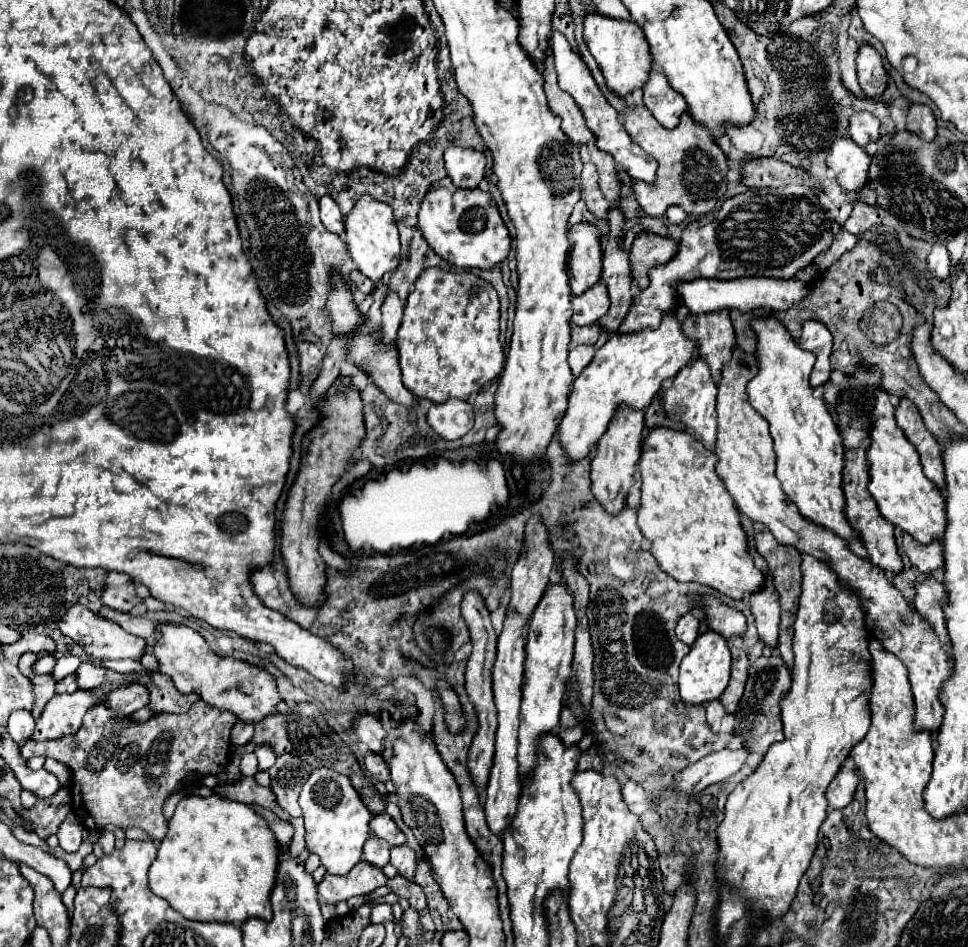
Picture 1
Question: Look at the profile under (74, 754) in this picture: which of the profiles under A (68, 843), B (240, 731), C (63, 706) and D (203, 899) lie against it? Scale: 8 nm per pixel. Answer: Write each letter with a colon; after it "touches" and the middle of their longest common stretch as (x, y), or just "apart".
A: touches (79, 817)
B: touches (230, 733)
C: touches (71, 734)
D: touches (166, 833)

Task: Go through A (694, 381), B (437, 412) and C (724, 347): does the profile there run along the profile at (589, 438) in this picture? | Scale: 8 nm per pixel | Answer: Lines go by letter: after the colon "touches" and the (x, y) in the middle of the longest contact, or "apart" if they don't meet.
A: touches (684, 366)
B: apart
C: touches (690, 338)

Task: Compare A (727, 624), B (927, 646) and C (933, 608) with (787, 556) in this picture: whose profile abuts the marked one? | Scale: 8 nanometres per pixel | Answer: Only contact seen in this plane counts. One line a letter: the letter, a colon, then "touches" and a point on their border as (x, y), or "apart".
A: apart
B: touches (776, 537)
C: apart

